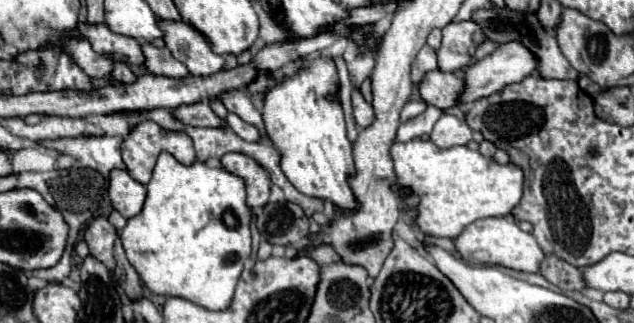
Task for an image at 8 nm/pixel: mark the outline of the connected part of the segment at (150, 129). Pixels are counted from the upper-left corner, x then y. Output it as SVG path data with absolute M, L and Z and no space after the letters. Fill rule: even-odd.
M142 121L138 125L134 125L128 133L128 137L122 141L122 159L126 163L126 169L128 173L140 181L140 183L148 183L150 177L152 177L152 169L156 165L156 159L160 155L160 151L168 151L172 153L180 163L194 163L196 159L196 153L194 153L194 145L192 145L192 139L184 133L184 131L166 131L162 127L158 127L158 123L154 121Z

